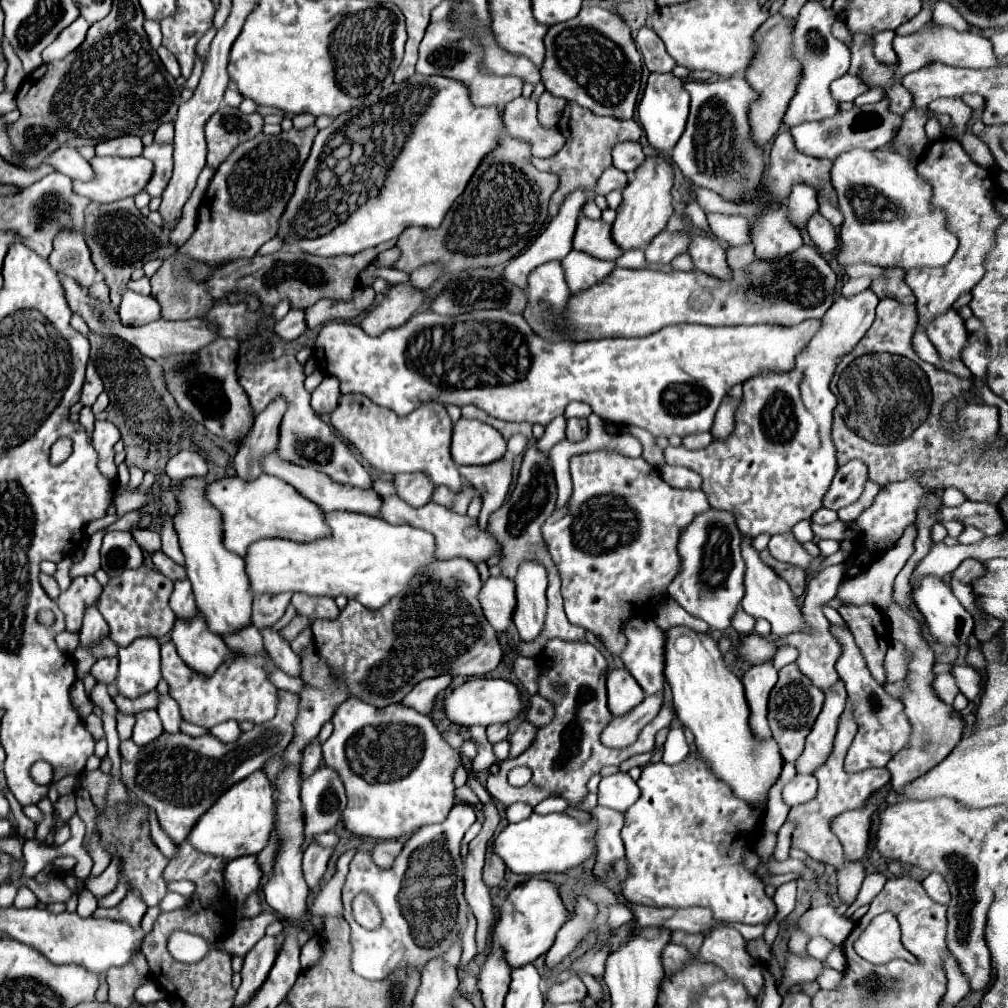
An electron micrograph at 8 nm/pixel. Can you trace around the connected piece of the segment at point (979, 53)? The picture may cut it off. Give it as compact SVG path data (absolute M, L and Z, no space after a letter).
M948 26L938 28L924 28L910 36L894 36L894 50L898 54L898 72L896 82L900 82L900 76L920 70L922 66L930 62L942 62L948 66L960 66L960 68L996 68L998 58L994 54L992 42L980 34L974 32L958 32Z

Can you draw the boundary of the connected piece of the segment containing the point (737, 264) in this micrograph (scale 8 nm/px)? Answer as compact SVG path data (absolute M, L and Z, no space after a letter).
M742 244L742 246L726 246L726 260L732 268L746 268L754 260L754 246Z

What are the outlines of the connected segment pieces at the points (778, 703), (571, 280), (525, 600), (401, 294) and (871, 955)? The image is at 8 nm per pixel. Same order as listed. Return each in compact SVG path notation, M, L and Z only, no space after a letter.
M788 664L780 670L778 684L770 692L768 722L770 722L772 736L780 746L784 762L794 762L802 754L804 740L806 740L816 716L822 710L822 702L824 702L824 692L814 688L814 684L810 684L810 680L806 676L802 676L802 672L798 672L796 664Z
M574 250L562 260L562 266L564 266L566 282L572 290L572 294L592 288L594 284L602 282L616 268L612 262L598 260L590 254L574 252Z
M526 560L518 570L516 582L516 598L518 606L514 612L514 624L518 634L524 642L534 640L544 630L546 618L546 588L548 588L548 574L546 568L536 564L534 560Z
M410 282L392 286L384 300L362 320L362 330L370 336L380 336L388 328L406 324L426 300L426 292L414 288Z
M890 912L876 916L870 922L870 926L862 932L862 936L856 940L854 948L870 964L886 964L894 958L914 964L918 962L917 958L902 946L898 920Z

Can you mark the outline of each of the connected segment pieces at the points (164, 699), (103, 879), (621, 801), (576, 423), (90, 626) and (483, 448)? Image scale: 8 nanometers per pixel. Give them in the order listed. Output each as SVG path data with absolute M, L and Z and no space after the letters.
M160 696L160 706L156 708L156 712L164 724L164 732L170 732L170 734L180 732L180 724L182 724L180 708L170 696Z
M118 856L112 858L110 866L100 874L100 876L88 876L88 880L84 882L84 886L96 896L96 898L102 898L106 894L110 894L116 884L118 884L118 874L116 872L122 872L122 860Z
M624 772L604 776L598 784L598 806L626 812L640 798L638 784Z
M570 418L568 420L568 428L566 428L566 438L570 442L578 442L584 440L588 434L588 422L580 420L580 418Z
M88 608L84 616L84 624L80 630L80 646L100 644L108 636L108 624L98 612L98 608Z
M460 418L452 430L452 460L462 464L490 464L500 460L506 452L506 440L502 434L480 422Z

